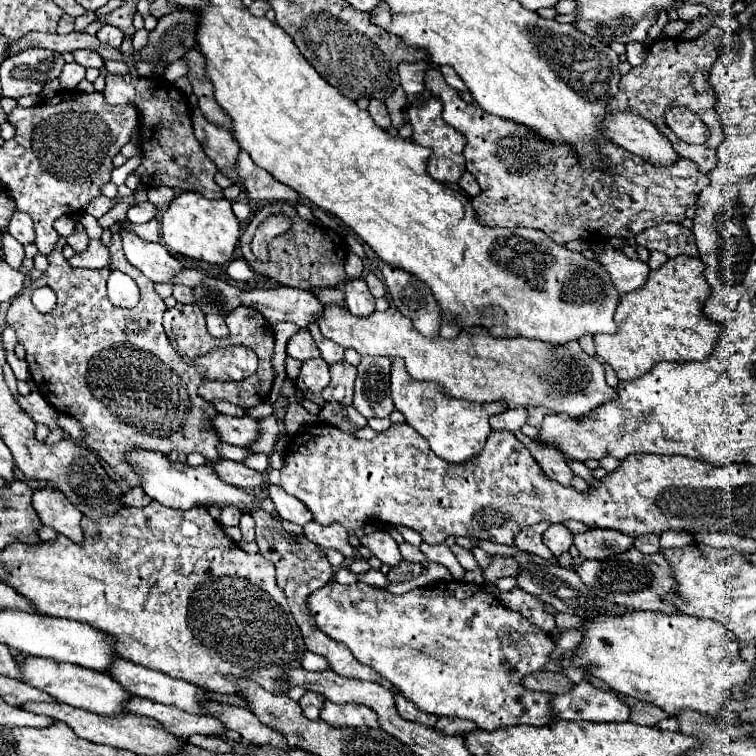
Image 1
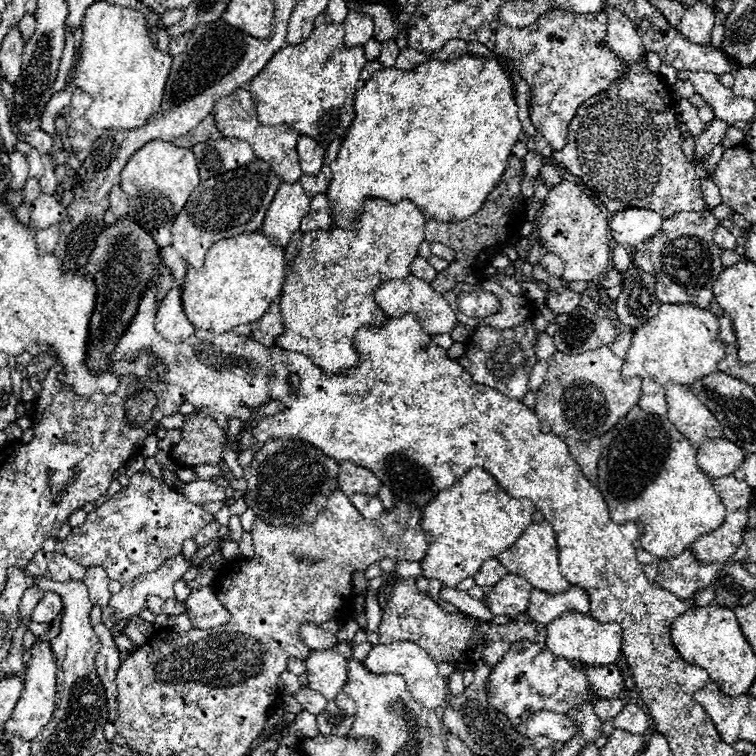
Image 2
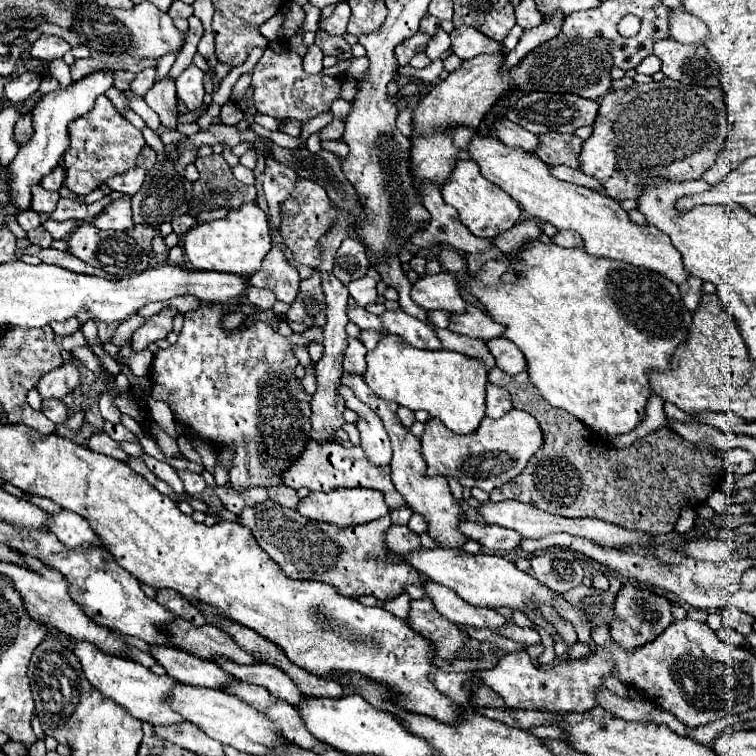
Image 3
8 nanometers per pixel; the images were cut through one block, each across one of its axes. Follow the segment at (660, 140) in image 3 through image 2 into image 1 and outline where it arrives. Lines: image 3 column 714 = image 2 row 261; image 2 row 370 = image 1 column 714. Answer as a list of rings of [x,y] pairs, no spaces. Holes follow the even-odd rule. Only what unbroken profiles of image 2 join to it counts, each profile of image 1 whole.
[[[718,26],[708,28],[700,38],[696,40],[684,40],[684,38],[660,38],[654,44],[648,46],[646,50],[646,60],[640,66],[634,66],[628,74],[624,74],[620,78],[618,84],[618,94],[610,98],[608,102],[608,110],[610,112],[622,112],[622,110],[632,110],[636,114],[642,114],[646,120],[650,120],[652,124],[658,126],[658,130],[670,140],[672,148],[682,156],[692,160],[700,172],[710,172],[716,166],[716,150],[720,146],[720,142],[724,140],[724,132],[720,126],[720,120],[714,112],[714,104],[716,104],[716,94],[708,82],[708,72],[710,66],[714,64],[714,60],[720,54],[726,54],[732,50],[732,42],[734,42],[734,50],[736,50],[736,36],[724,32]],[[668,106],[688,106],[692,112],[696,112],[700,116],[700,120],[712,130],[710,138],[706,144],[702,146],[694,146],[688,142],[682,142],[664,122],[664,110]]]

